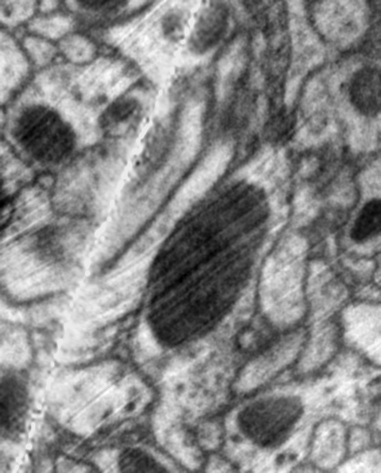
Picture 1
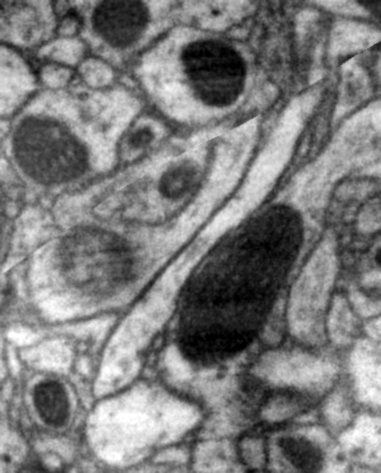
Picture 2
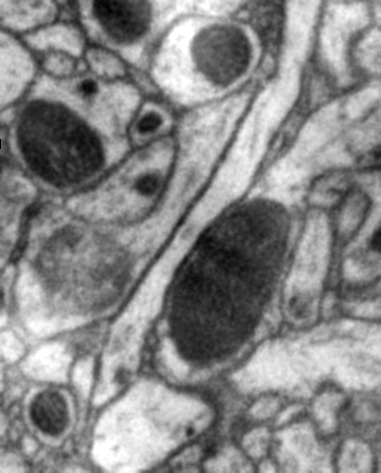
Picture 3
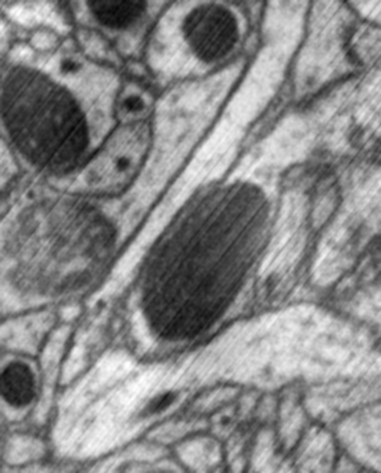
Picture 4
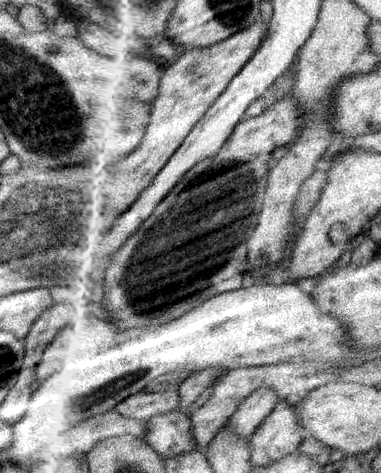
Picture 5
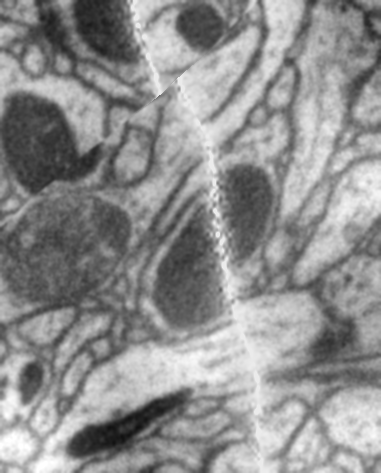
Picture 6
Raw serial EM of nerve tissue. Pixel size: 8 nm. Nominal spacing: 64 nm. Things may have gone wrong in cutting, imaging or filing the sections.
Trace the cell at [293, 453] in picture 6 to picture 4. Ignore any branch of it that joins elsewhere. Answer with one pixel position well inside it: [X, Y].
[313, 457]

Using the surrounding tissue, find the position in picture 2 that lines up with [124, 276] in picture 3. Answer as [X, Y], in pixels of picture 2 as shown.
[140, 273]

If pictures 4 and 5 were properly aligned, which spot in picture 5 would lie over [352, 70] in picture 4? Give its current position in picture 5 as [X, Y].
[362, 63]

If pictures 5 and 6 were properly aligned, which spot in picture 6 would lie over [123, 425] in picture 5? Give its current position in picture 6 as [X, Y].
[169, 451]

